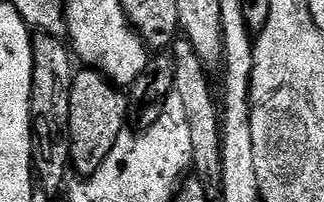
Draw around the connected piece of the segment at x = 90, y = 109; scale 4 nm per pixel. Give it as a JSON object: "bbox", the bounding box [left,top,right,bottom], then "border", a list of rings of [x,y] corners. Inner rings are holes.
{"bbox":[69,67,131,178],"border":[[[88,67],[74,72],[69,98],[69,163],[74,174],[81,173],[77,175],[86,178],[99,171],[99,167],[103,167],[103,159],[107,159],[107,155],[111,155],[111,147],[115,147],[115,139],[119,139],[119,135],[126,132],[125,120],[131,117],[131,101],[124,88],[114,85],[98,69]]]}

